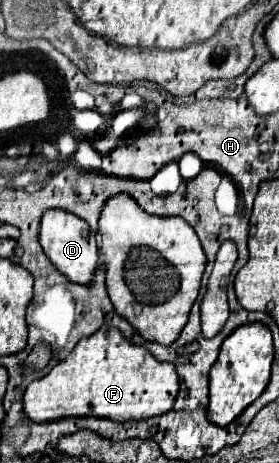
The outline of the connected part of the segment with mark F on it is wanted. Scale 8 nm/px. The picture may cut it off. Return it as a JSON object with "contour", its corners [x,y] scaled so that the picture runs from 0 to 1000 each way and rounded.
{"contour":[[[380,704],[337,717],[337,726],[308,726],[280,734],[265,756],[237,778],[208,782],[158,816],[100,829],[86,847],[86,890],[122,911],[201,907],[222,898],[344,898],[344,903],[401,903],[401,907],[509,907],[573,898],[602,890],[638,851],[638,812],[624,786],[559,778],[523,752],[480,747],[430,721],[423,708]]]}

